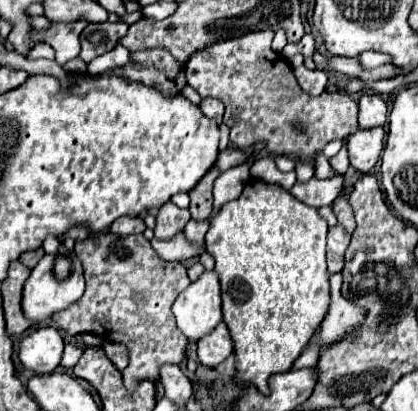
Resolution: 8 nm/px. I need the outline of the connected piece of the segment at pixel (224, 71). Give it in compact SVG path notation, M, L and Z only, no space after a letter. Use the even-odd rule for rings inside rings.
M266 30L214 42L190 56L186 78L200 96L224 102L224 124L230 128L230 142L234 146L248 150L264 140L274 154L312 162L314 152L322 150L330 140L346 138L358 130L358 104L343 91L324 91L314 98L304 94L290 64L270 48L272 36L274 32ZM296 126L302 126L302 130Z

